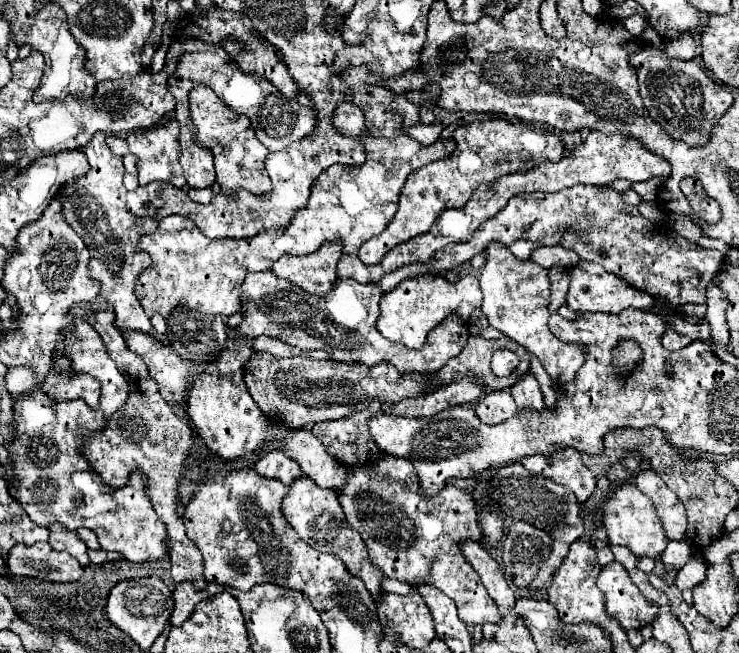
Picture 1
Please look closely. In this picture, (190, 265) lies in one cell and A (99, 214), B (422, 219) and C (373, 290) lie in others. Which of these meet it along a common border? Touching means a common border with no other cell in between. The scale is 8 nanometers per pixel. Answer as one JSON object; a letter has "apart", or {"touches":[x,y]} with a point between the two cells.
{"A":{"touches":[144,269]},"B":{"touches":[402,189]},"C":{"touches":[243,282]}}

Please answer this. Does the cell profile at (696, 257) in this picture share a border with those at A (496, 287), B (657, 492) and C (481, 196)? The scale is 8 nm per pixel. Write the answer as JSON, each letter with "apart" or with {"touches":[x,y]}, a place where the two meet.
{"A":{"touches":[497,240]},"B":"apart","C":{"touches":[542,191]}}

